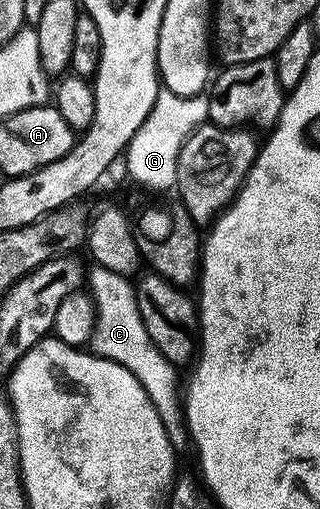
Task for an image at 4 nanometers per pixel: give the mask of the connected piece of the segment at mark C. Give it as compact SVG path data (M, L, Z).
M98 265L92 269L87 276L87 284L93 288L91 296L96 305L92 351L100 358L109 359L127 368L143 384L144 390L155 404L156 411L159 412L160 419L163 420L164 427L167 428L174 450L183 454L185 450L190 449L192 438L182 406L183 398L182 395L181 398L179 396L176 367L155 348L154 342L149 337L146 325L143 324L142 313L139 312L137 291L132 288L132 281Z

